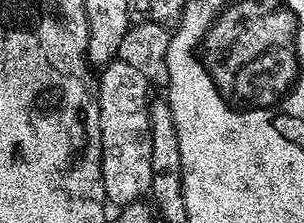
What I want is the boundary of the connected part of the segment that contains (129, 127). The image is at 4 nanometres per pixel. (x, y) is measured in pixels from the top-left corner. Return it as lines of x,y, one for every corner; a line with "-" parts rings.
119,58
98,76
100,129
102,130
102,182
106,200
118,205
132,204
149,195
152,171
151,124
148,117
150,81

